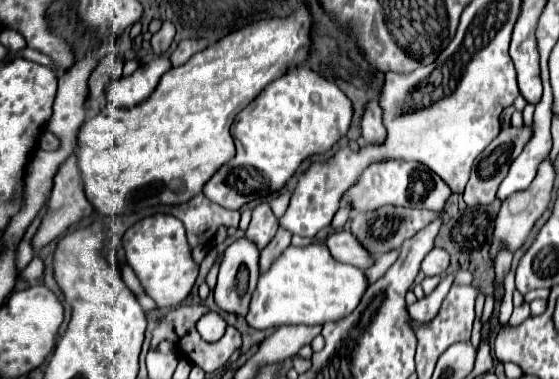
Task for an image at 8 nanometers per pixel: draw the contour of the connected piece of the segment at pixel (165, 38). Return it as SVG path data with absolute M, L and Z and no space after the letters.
M163 20L161 28L153 34L151 38L151 48L155 54L165 54L173 42L173 36L175 36L175 26L169 22L169 20Z

